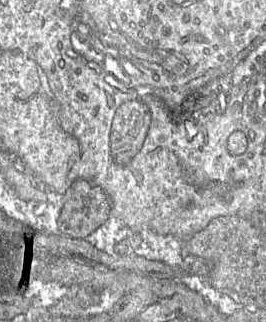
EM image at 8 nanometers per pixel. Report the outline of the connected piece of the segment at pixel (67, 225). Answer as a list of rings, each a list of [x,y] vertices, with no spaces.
[[[76,180],[63,196],[58,234],[85,239],[110,217],[112,204],[107,193],[87,180]]]

